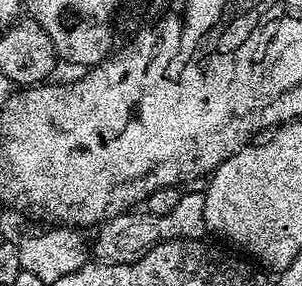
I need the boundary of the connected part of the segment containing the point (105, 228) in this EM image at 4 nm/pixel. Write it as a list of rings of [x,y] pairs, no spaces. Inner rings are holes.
[[[185,191],[182,192],[179,204],[175,206],[175,211],[169,212],[168,215],[151,217],[144,211],[120,213],[118,217],[113,217],[110,221],[104,222],[96,230],[96,233],[98,232],[97,242],[92,242],[92,252],[102,261],[131,263],[138,261],[143,255],[147,255],[147,251],[151,251],[164,241],[204,238],[207,233],[205,216],[203,215],[204,206],[204,192],[188,193]]]

